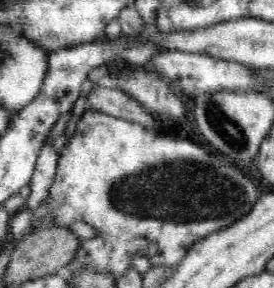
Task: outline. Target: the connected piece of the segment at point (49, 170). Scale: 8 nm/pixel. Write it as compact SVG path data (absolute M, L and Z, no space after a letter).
M46 139L40 148L36 169L31 177L31 192L25 204L33 210L33 215L39 205L47 200L50 184L56 175L58 156L54 146Z

